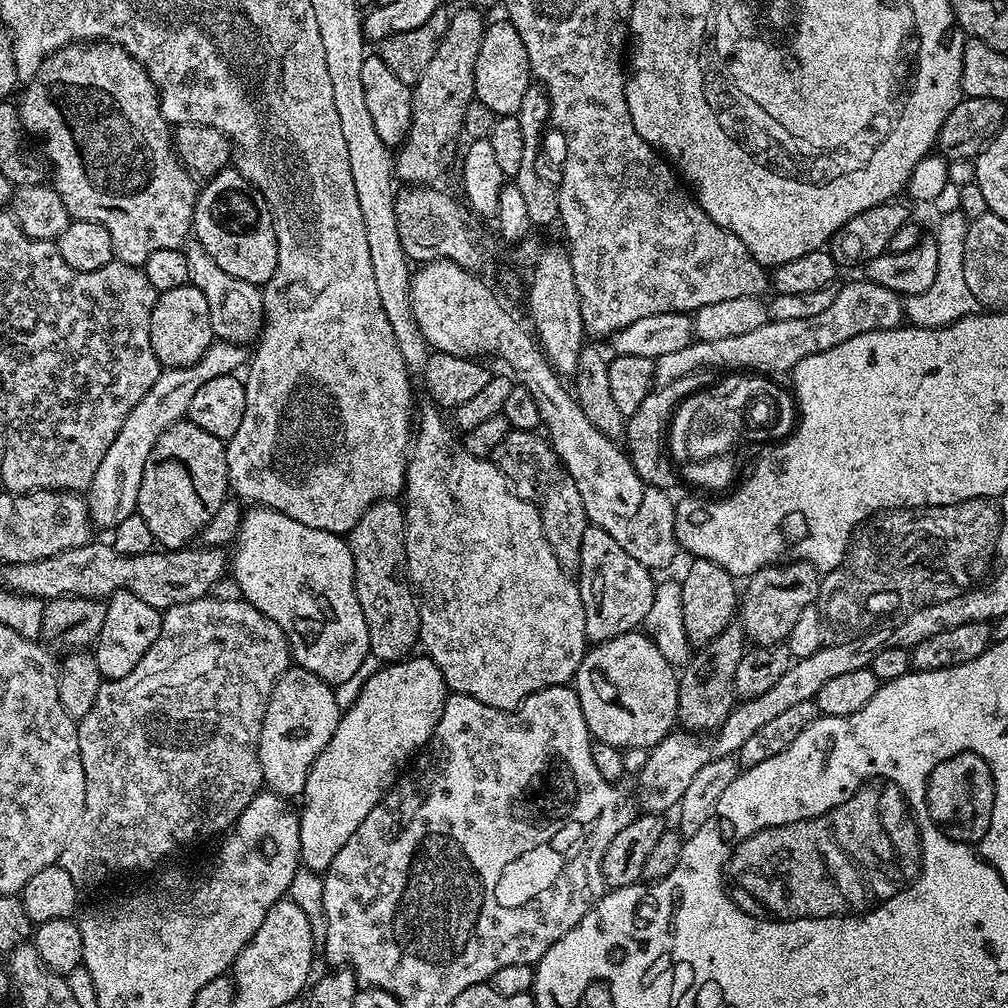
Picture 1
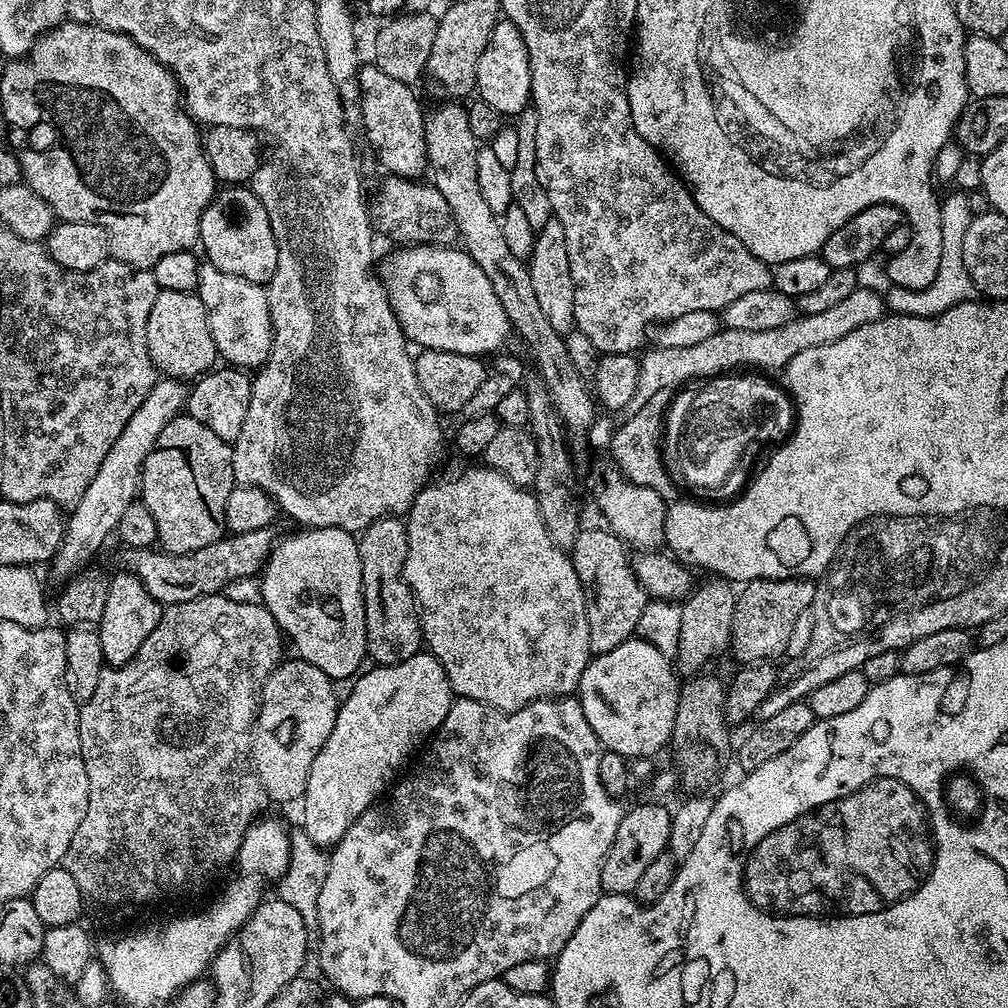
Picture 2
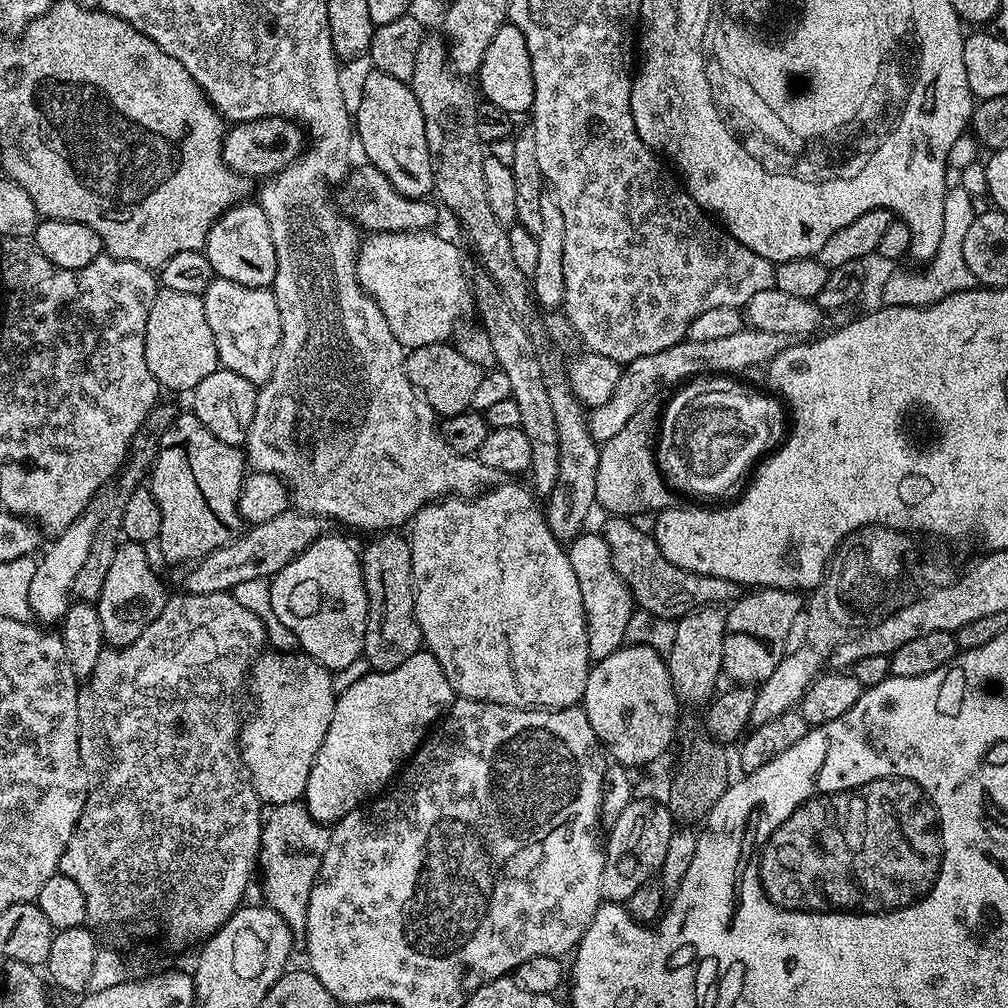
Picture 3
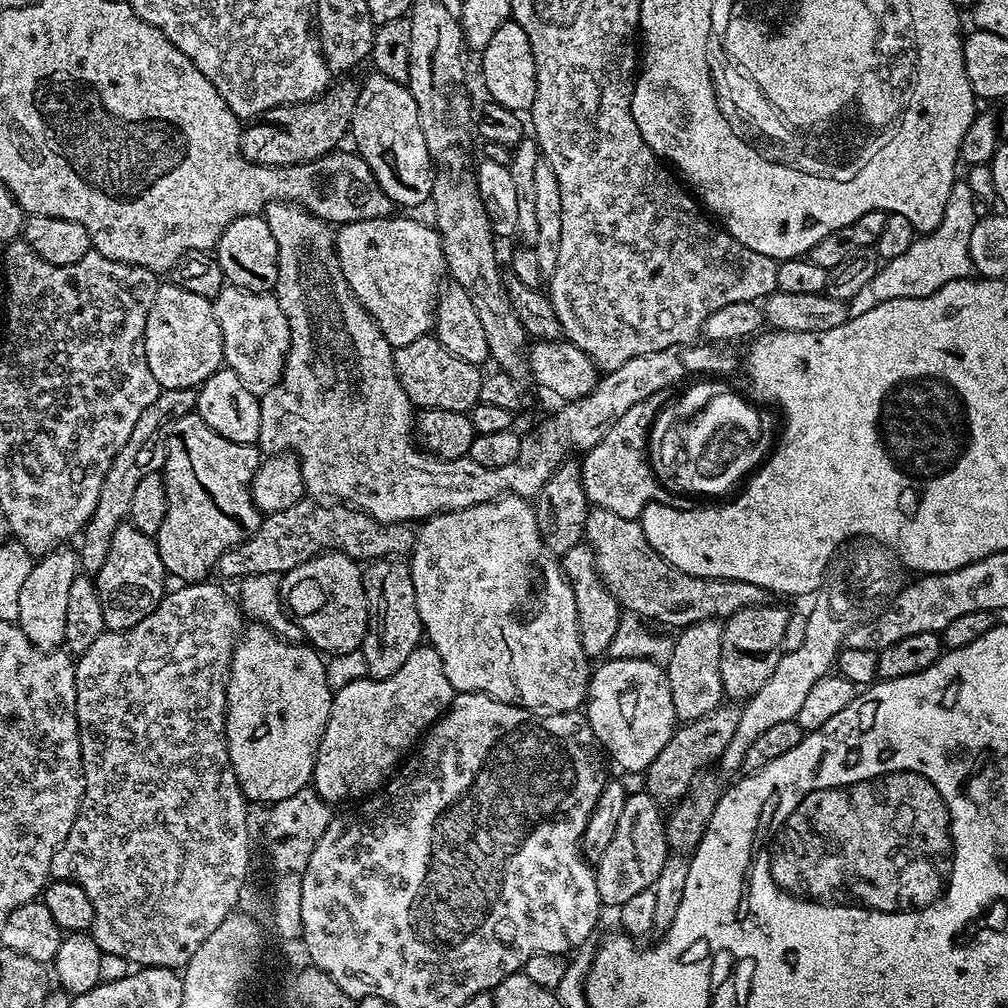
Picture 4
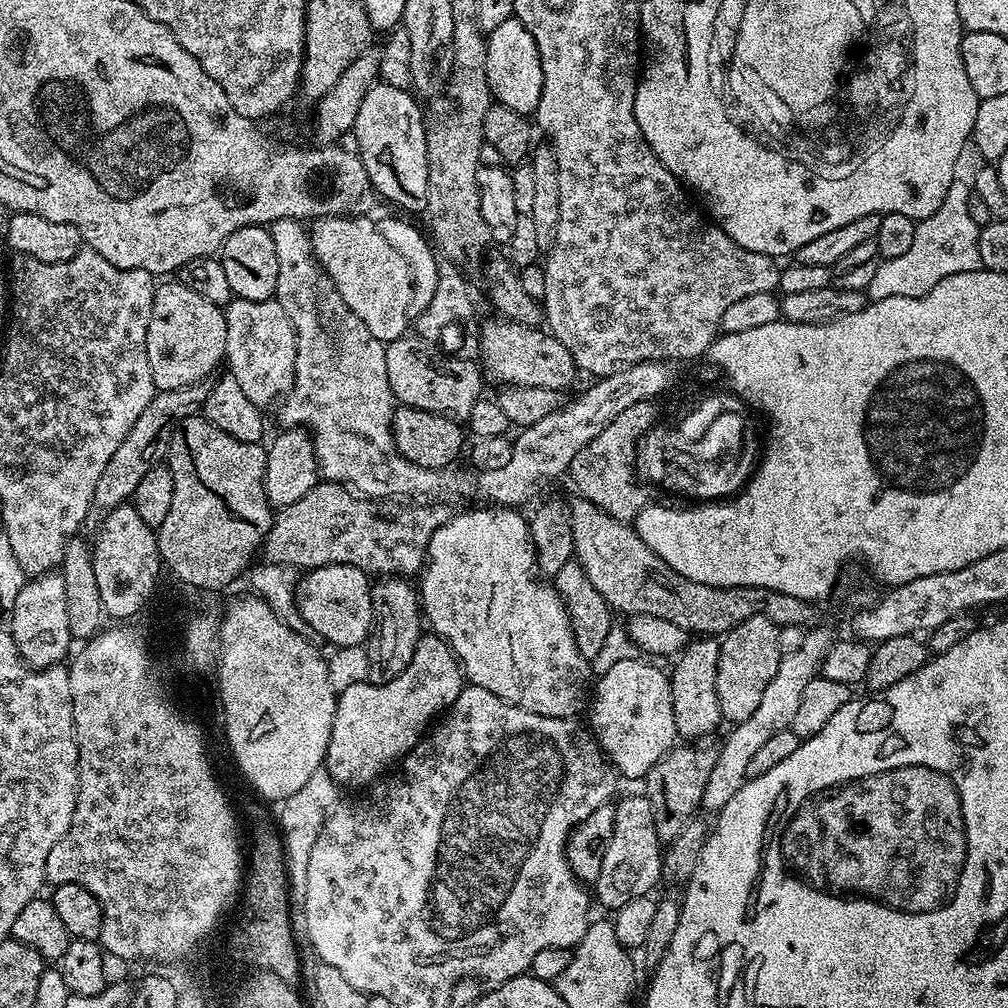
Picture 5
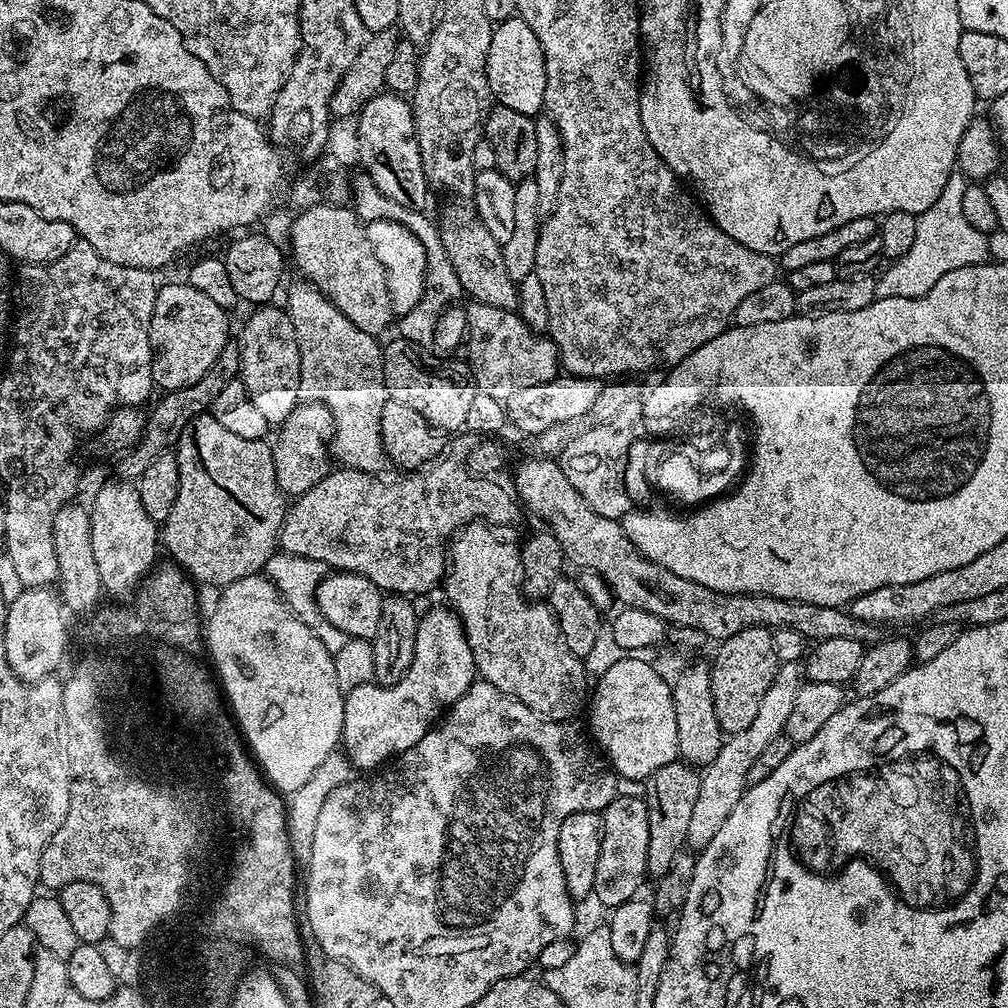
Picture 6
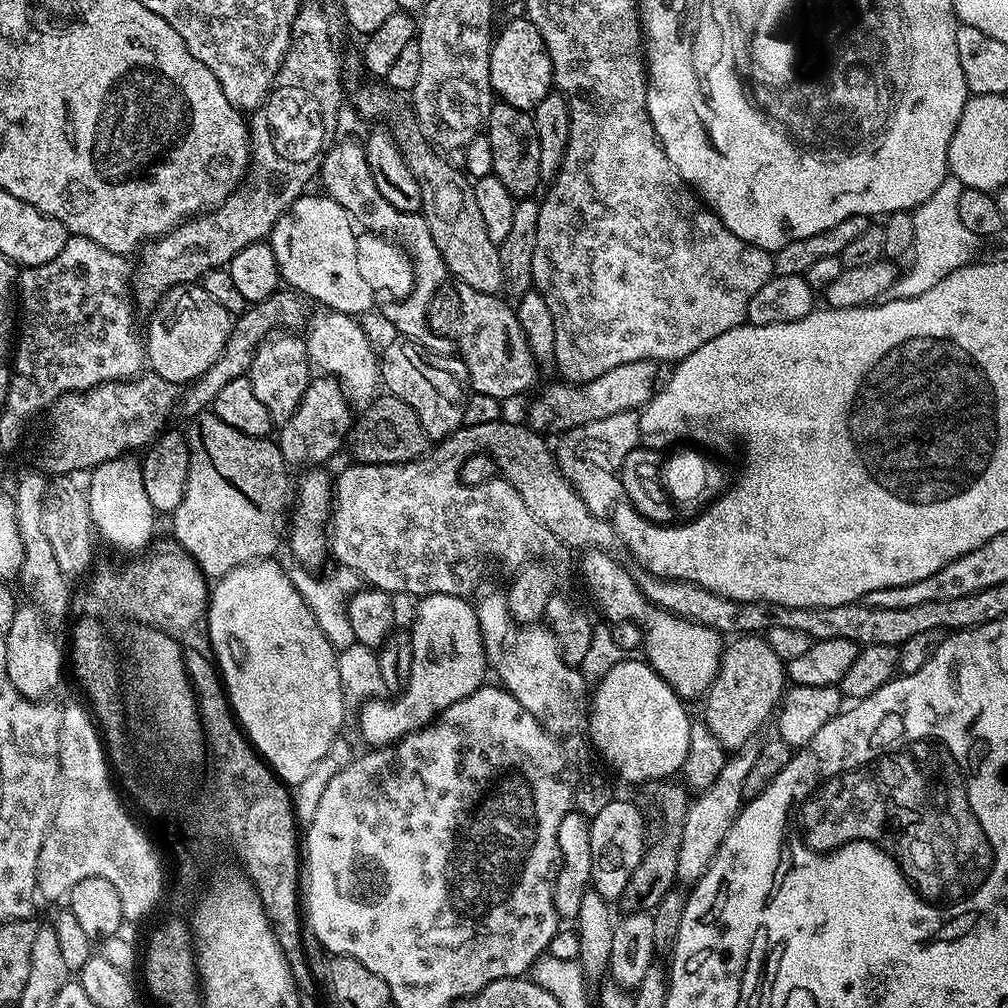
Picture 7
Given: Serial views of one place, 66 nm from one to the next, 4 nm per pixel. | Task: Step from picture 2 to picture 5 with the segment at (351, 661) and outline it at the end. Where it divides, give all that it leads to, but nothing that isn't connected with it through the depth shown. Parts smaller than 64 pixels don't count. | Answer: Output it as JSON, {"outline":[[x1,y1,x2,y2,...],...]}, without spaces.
{"outline":[[327,564,305,571,295,589,300,616,336,648,363,645,372,634,372,584,369,573,349,564]]}

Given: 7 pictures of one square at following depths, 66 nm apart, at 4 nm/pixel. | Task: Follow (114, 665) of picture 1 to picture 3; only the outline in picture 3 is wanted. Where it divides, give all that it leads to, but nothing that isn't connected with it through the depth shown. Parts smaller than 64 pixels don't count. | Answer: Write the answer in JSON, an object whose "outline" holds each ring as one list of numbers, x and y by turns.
{"outline":[[121,543,114,554,110,571,106,573,102,594,94,602,101,619,102,634,111,647,124,648,134,642,134,638,138,638,138,634,142,634,142,630,146,630,146,626,150,626,150,622,154,622,164,609,166,593,148,561,148,551,142,544]]}

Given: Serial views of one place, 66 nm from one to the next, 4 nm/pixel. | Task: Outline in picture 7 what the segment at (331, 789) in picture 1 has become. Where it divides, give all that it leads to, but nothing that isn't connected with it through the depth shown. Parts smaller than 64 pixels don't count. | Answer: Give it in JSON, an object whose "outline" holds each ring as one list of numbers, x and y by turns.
{"outline":[[430,594,419,597,416,617,410,635,414,650,414,666,408,684,395,697,392,708,364,706,360,713,360,736,372,748,391,746,403,736,419,732,432,723,454,702,474,694,485,683,484,672,489,671,488,656,484,652,482,634,476,612,464,596]]}

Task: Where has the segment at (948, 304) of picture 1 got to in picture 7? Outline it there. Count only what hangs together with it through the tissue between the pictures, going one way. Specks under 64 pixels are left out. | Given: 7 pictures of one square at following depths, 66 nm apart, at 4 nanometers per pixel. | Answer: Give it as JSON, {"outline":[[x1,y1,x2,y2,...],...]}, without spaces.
{"outline":[[948,175,911,213,914,222,914,242,910,253,912,265,908,269,901,271,888,289,887,299,898,300,914,298,918,294,926,294,930,286,938,286,956,268,965,268,966,265,973,263,976,252,976,243,978,237,970,232,969,227,962,222,961,215,958,214,958,202,961,201,961,195,964,190,964,183,953,175]]}

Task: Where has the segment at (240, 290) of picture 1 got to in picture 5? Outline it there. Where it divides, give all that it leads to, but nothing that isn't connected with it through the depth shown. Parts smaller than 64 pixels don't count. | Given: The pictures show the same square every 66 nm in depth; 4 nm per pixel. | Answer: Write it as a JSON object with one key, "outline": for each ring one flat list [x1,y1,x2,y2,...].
{"outline":[[236,298,223,309,223,314,226,318,224,354,226,368,228,364,227,371,246,393,246,398,250,398,250,402,254,402,262,410,267,409,267,404,275,405,281,397,292,391,292,384,296,380,296,335,286,310,282,310,282,306,274,298]]}

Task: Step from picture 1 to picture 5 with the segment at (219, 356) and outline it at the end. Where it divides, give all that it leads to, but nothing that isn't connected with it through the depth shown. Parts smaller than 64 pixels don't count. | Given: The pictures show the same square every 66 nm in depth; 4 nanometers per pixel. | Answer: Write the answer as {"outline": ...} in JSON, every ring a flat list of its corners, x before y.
{"outline":[[53,570,45,576,28,578,10,609,10,615,12,640,20,657,33,670,59,665,68,647,74,644,67,621,65,583,59,571]]}

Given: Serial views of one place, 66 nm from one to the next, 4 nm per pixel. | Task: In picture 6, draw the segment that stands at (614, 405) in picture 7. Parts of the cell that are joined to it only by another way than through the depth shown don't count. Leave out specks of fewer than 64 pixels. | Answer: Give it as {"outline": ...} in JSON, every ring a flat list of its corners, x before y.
{"outline":[[561,374,545,384,518,390,506,401,509,425,532,438,539,438,546,430,572,424,591,414,592,407,600,400,600,384,596,378]]}

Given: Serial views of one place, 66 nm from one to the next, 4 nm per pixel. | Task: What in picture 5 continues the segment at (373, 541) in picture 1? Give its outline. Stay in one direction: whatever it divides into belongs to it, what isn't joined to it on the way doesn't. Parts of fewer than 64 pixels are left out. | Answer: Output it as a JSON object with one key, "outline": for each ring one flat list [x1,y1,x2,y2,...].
{"outline":[[386,576,372,584,372,634,366,641,369,656,367,683,377,686,394,682,414,658,414,650,422,635,422,605,417,589,407,579]]}

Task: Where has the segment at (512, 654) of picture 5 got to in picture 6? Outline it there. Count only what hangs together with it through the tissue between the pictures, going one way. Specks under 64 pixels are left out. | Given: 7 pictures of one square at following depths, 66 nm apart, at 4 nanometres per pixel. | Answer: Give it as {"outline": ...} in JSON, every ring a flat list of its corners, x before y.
{"outline":[[473,522,465,525,456,532,454,539,450,544,450,559,446,564,446,575,442,581,442,589,448,595,447,603,451,605,457,616,464,624,464,633,470,642,470,650,474,654,474,662,476,663,476,671,479,679,490,682,498,690,502,690,506,695,512,696,518,702,522,702,530,711,541,716,543,720,559,720,561,722,571,721,571,716,576,716,580,711,585,711,586,701,590,696,590,677,584,671,584,662,581,657,570,654,570,646,566,646,566,638,562,638,562,630,556,621,556,615,552,613,552,609,544,602,533,602,524,595,522,587,522,576,520,570,520,548,512,545,510,541,503,540,499,536,497,529,488,522]]}

